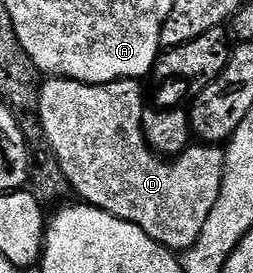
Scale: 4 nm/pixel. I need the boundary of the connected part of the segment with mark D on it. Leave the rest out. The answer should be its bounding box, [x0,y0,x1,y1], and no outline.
[38,78,226,253]

